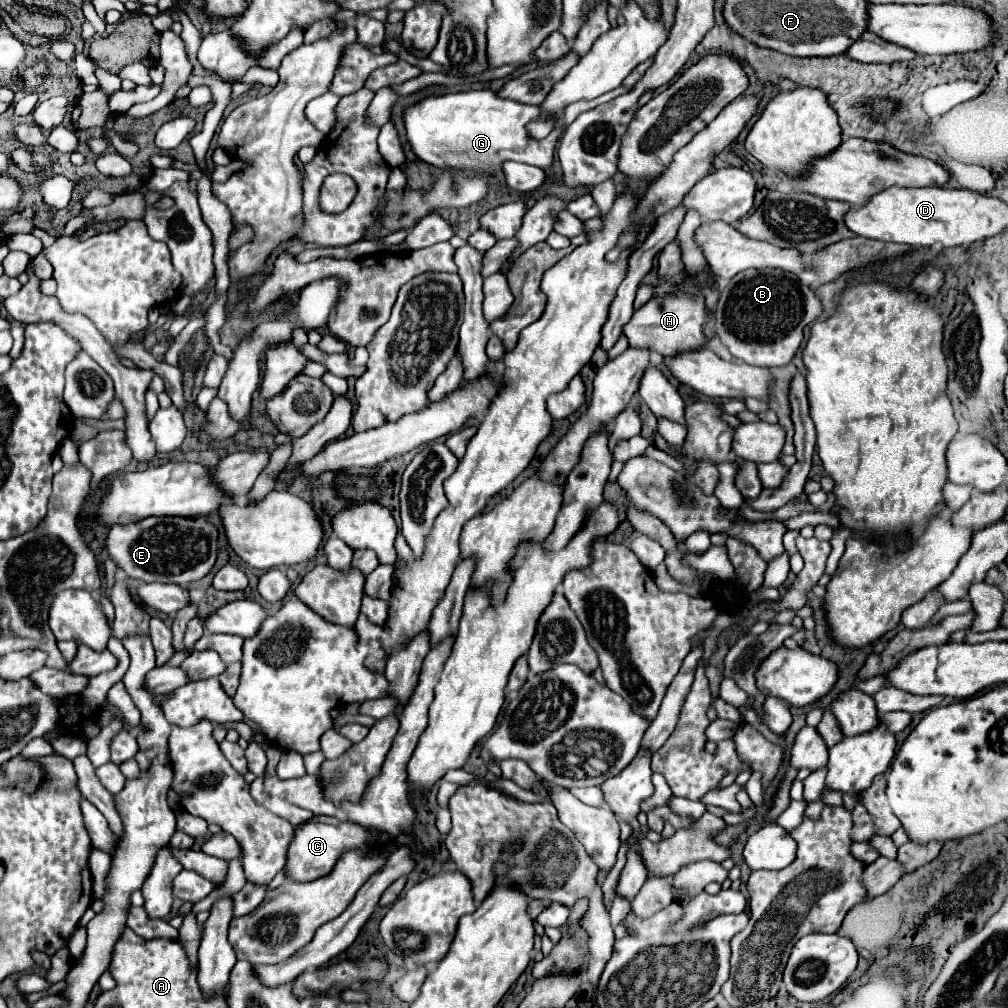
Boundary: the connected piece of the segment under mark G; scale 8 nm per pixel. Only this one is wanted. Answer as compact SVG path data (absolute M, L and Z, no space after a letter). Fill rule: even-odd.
M492 90L450 92L442 96L428 96L404 110L406 138L412 152L434 166L452 164L454 168L470 168L476 172L496 174L502 162L526 162L548 168L562 128L556 128L544 140L532 140L526 134L526 124L540 114L540 106L528 106L514 100L498 98Z

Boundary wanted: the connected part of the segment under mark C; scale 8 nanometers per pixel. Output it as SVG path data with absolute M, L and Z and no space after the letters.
M314 816L310 822L300 824L296 828L292 844L288 846L286 866L284 866L288 868L288 878L294 882L312 882L320 876L326 876L340 858L340 852L346 852L356 846L364 846L372 838L374 838L372 832L366 832L358 824L340 822L334 816Z

